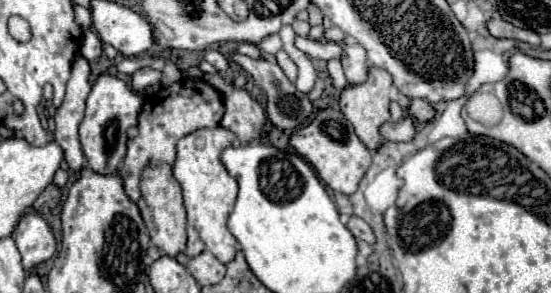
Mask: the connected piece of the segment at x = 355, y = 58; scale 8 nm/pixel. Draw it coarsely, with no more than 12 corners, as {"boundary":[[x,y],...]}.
{"boundary":[[344,42],[344,74],[350,84],[366,80],[366,50],[360,44]]}

